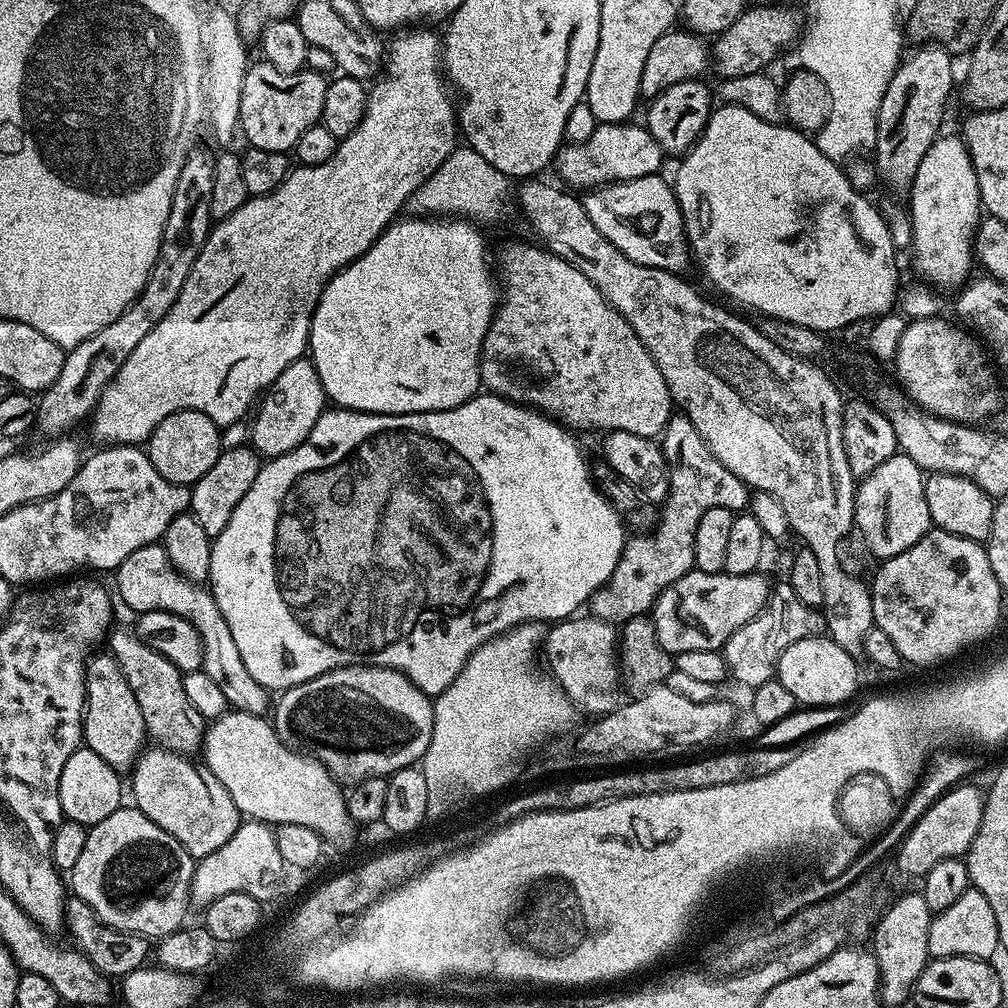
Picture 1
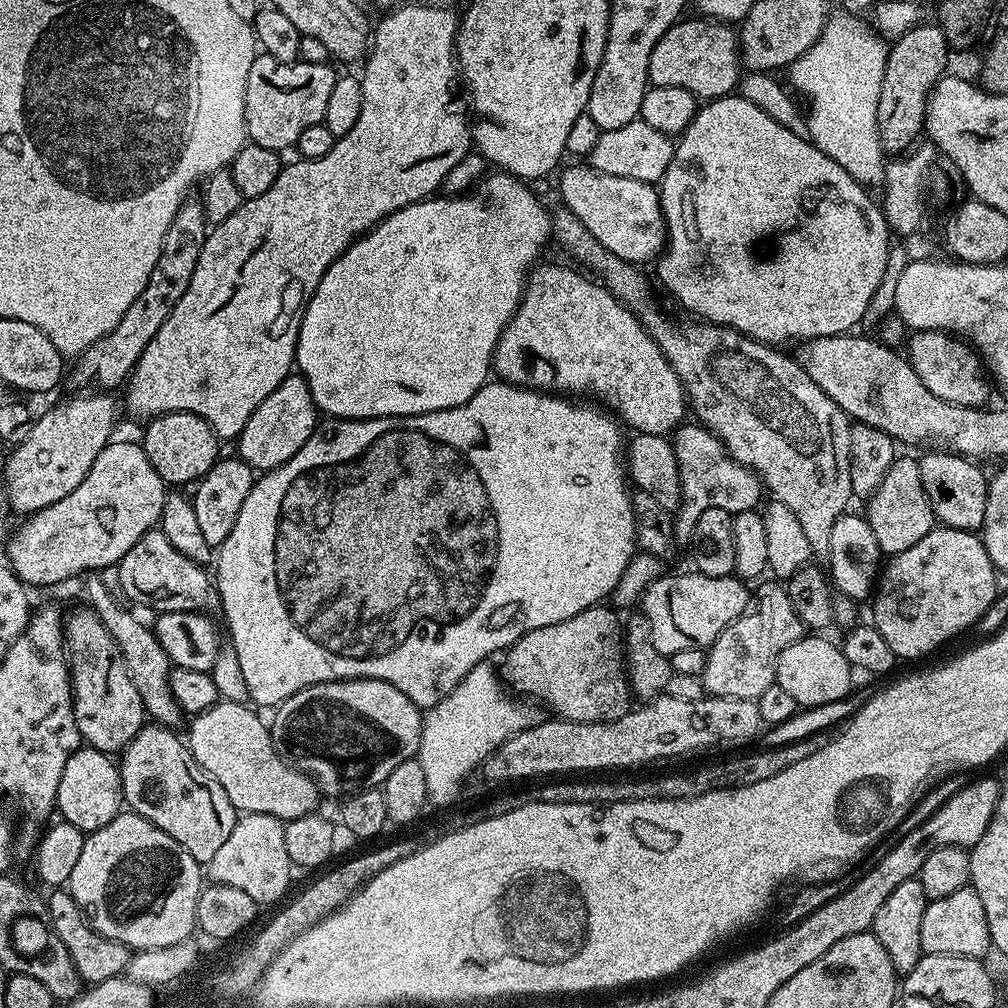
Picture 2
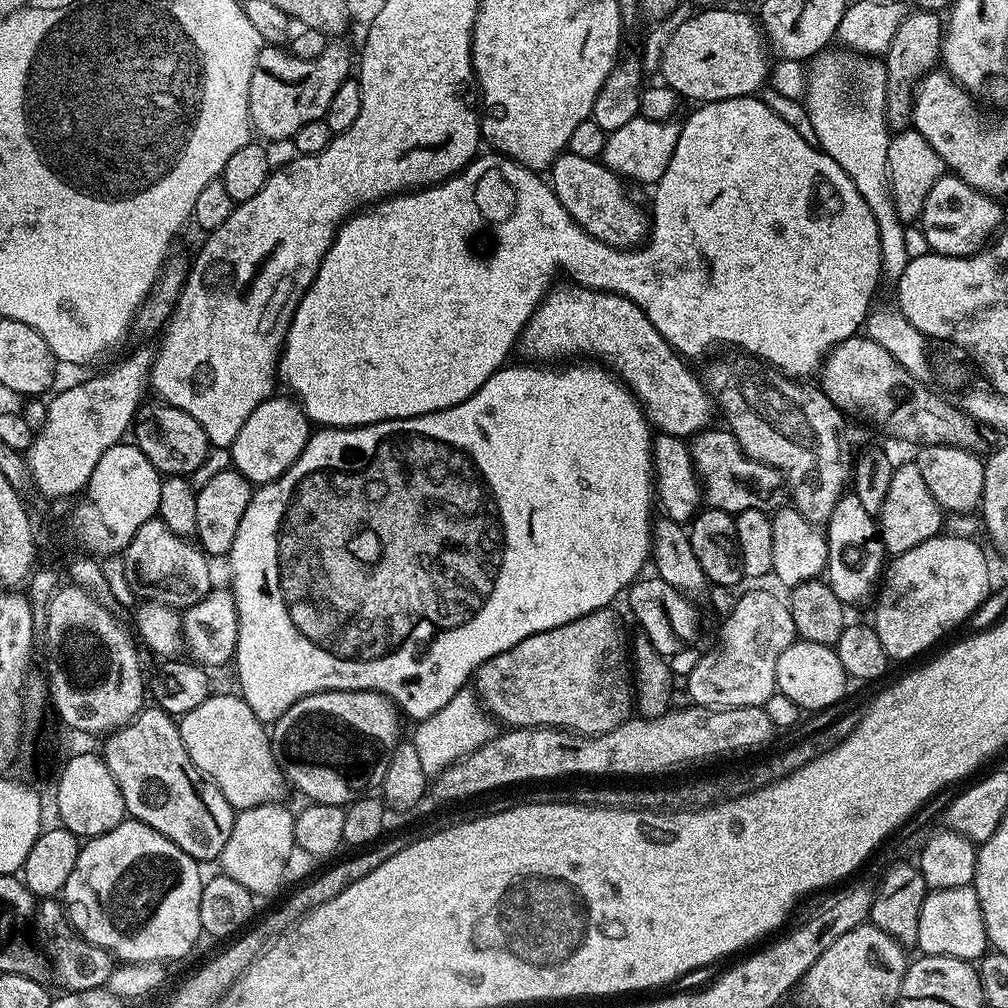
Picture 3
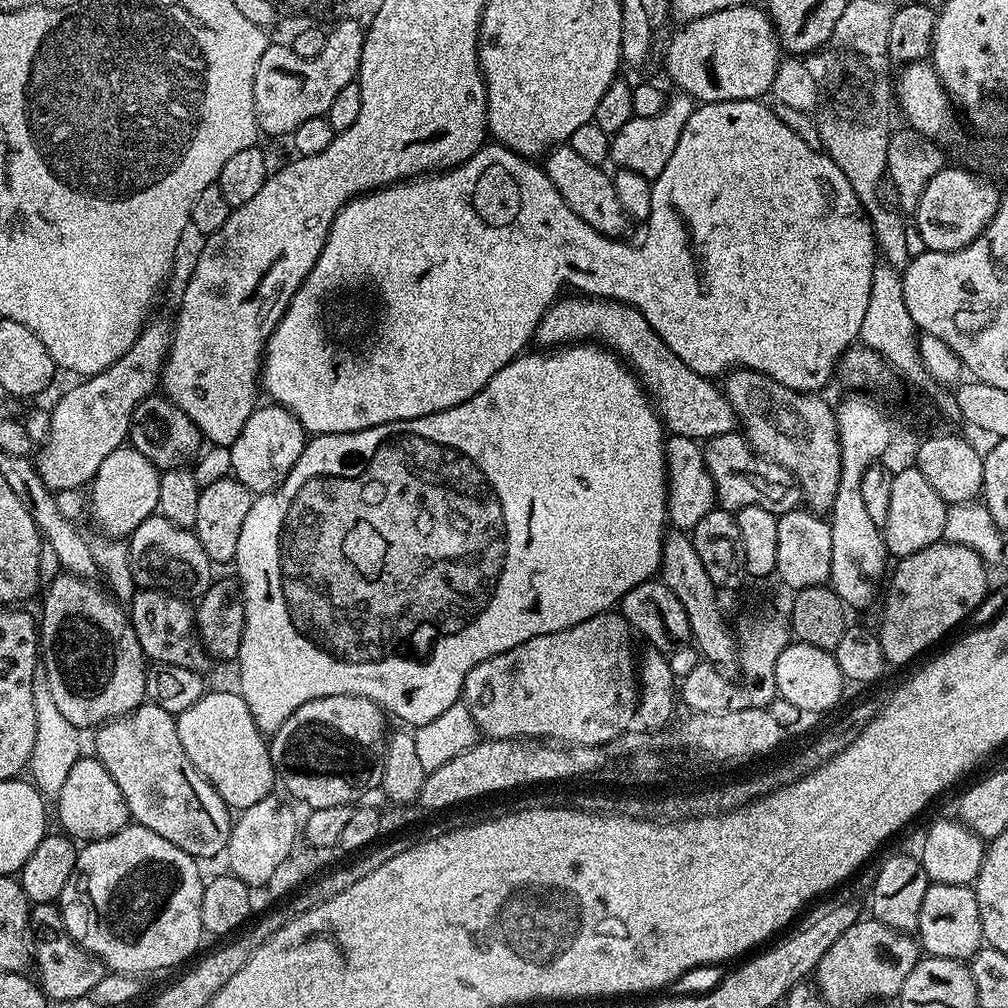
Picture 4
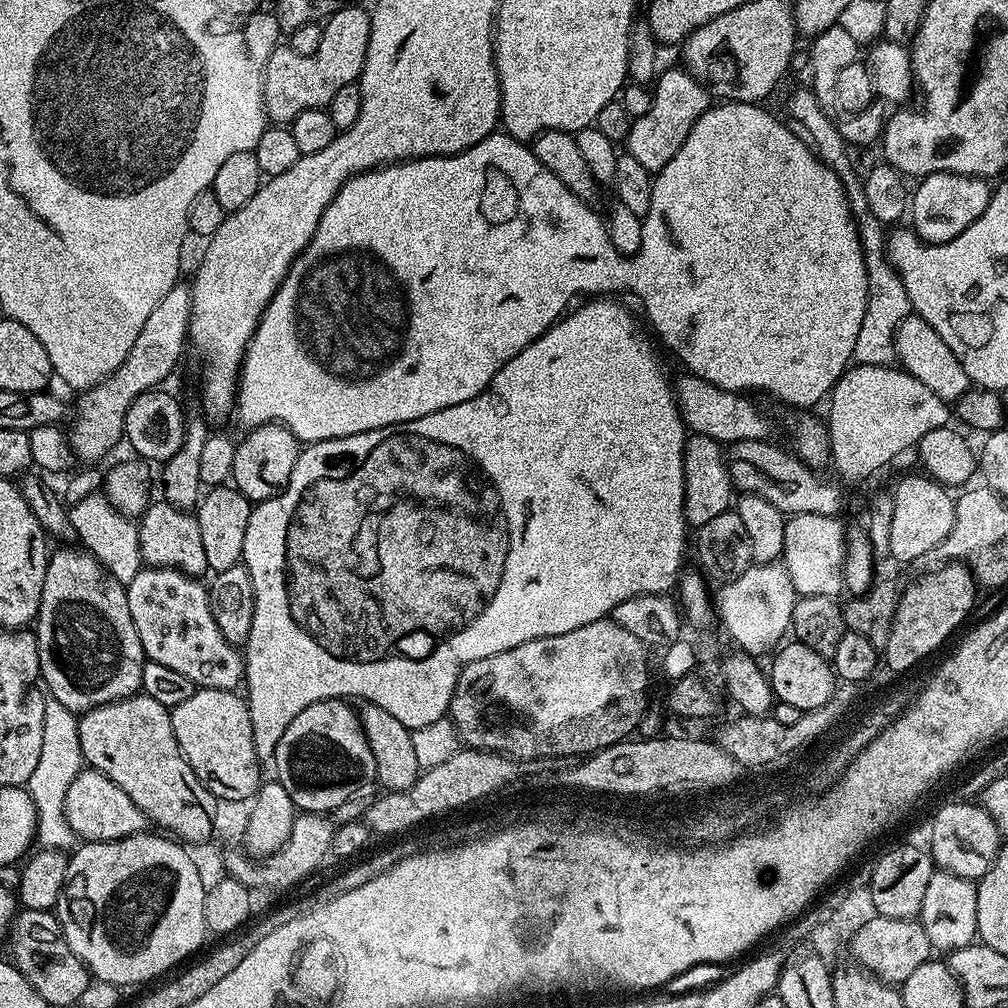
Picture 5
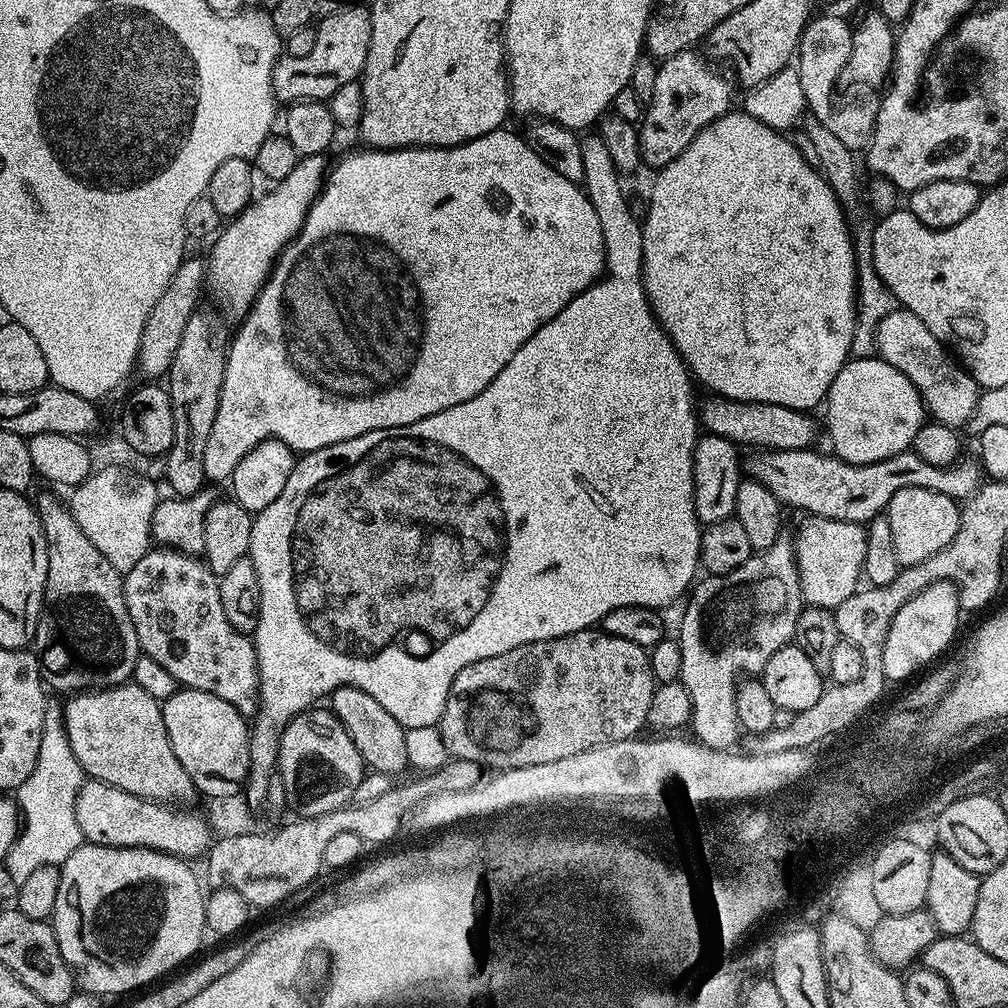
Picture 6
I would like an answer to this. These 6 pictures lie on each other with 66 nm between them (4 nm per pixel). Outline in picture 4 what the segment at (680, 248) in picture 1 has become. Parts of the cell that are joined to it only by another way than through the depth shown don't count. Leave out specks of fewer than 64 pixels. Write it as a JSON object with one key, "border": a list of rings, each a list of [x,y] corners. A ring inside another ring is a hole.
{"border":[[[565,142],[551,149],[543,157],[542,167],[550,182],[554,182],[558,194],[562,194],[566,206],[570,206],[570,210],[574,210],[578,218],[594,226],[594,230],[598,230],[603,236],[623,237],[623,232],[628,228],[628,216],[624,213],[624,204],[620,201],[611,178],[604,173],[605,169],[601,165],[586,162],[582,154],[576,153]]]}

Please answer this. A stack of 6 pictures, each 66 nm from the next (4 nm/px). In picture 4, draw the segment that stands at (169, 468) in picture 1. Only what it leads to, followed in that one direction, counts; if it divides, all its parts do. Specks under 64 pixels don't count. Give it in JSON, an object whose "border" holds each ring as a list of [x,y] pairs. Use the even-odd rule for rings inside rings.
{"border":[[[163,394],[148,396],[136,405],[128,428],[128,440],[131,447],[145,455],[159,470],[191,465],[202,452],[202,437],[194,421]]]}

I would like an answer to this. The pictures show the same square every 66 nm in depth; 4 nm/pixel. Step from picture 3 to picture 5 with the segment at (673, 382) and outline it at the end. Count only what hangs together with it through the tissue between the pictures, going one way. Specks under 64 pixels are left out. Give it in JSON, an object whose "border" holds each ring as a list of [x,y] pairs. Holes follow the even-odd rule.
{"border":[[[684,374],[680,381],[675,381],[674,391],[676,393],[676,405],[680,408],[680,416],[684,419],[685,429],[689,433],[714,438],[722,446],[731,446],[747,440],[769,439],[768,420],[748,401],[749,397],[747,395],[739,392],[727,392],[691,374]]]}

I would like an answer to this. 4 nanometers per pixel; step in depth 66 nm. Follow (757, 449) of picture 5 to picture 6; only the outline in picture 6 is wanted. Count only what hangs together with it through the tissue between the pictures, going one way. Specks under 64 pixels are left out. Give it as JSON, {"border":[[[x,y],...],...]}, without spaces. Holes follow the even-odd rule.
{"border":[[[803,448],[802,450],[756,450],[751,454],[745,455],[742,460],[742,468],[751,479],[762,482],[774,498],[782,506],[788,504],[792,508],[801,508],[804,514],[808,516],[821,516],[831,520],[845,520],[851,524],[867,525],[868,521],[873,520],[876,516],[881,515],[887,509],[890,498],[898,494],[898,490],[907,488],[921,488],[922,490],[934,490],[938,494],[946,494],[950,499],[963,502],[969,496],[975,495],[982,485],[982,469],[975,459],[967,460],[961,458],[954,464],[942,466],[930,466],[918,454],[911,450],[894,454],[882,461],[876,461],[868,465],[852,465],[846,461],[840,460],[835,454],[823,456],[822,453],[816,452],[812,448]]]}

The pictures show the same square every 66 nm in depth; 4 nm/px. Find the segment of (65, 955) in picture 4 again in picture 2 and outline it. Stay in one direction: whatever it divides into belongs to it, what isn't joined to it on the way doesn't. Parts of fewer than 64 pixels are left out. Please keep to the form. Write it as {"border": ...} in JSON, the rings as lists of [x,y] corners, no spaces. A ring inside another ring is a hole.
{"border":[[[56,890],[48,900],[48,912],[46,919],[52,929],[52,933],[66,946],[74,966],[78,970],[81,981],[85,985],[91,986],[98,982],[106,982],[106,978],[127,973],[128,964],[133,958],[133,953],[122,942],[114,942],[102,934],[98,934],[89,924],[84,916],[83,910],[78,906],[78,902],[66,890]]]}

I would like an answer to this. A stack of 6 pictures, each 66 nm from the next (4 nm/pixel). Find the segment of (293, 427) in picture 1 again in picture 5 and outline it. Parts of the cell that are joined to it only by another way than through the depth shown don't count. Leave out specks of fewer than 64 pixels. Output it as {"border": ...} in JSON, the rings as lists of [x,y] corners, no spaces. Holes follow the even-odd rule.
{"border":[[[269,422],[251,429],[244,441],[235,445],[231,483],[247,500],[259,502],[280,495],[280,491],[290,482],[294,462],[298,462],[302,451],[301,441],[285,424]]]}

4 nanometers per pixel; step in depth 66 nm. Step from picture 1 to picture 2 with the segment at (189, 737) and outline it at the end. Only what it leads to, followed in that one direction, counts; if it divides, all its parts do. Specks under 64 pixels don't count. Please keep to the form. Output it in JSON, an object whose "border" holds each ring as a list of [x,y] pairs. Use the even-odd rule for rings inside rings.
{"border":[[[96,574],[89,575],[87,578],[89,580],[84,584],[84,592],[88,595],[87,607],[96,613],[97,618],[102,622],[102,626],[106,626],[106,630],[110,630],[110,634],[116,639],[116,644],[122,650],[122,658],[126,658],[130,678],[134,678],[134,686],[138,686],[138,694],[144,703],[145,713],[155,723],[175,729],[176,723],[182,719],[182,713],[176,704],[176,699],[172,697],[172,687],[168,681],[170,661],[168,655],[162,650],[155,631],[149,625],[147,628],[131,612],[133,609],[127,603],[121,602],[113,594],[110,594]]]}

